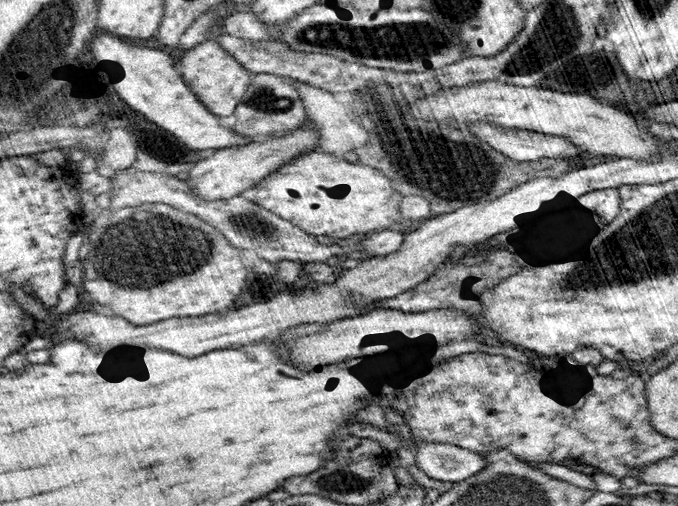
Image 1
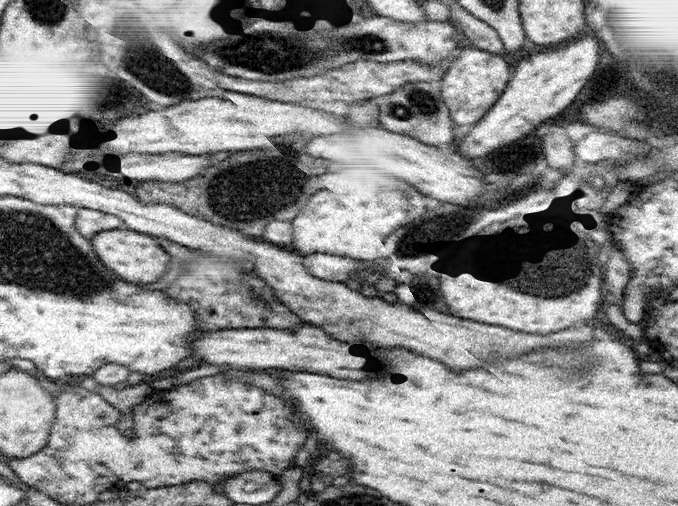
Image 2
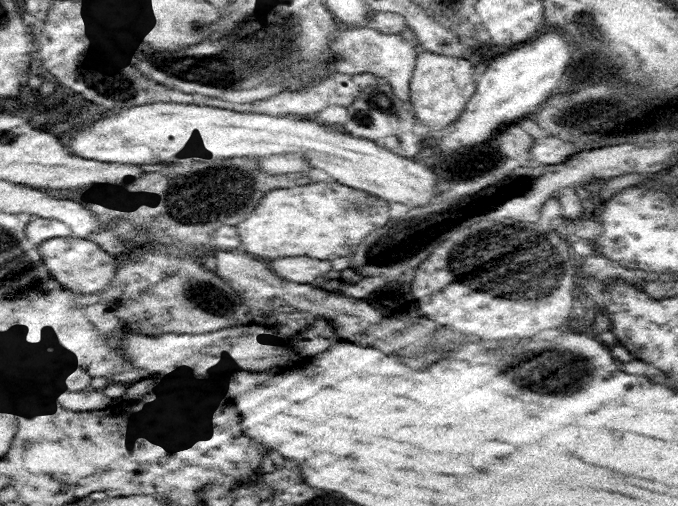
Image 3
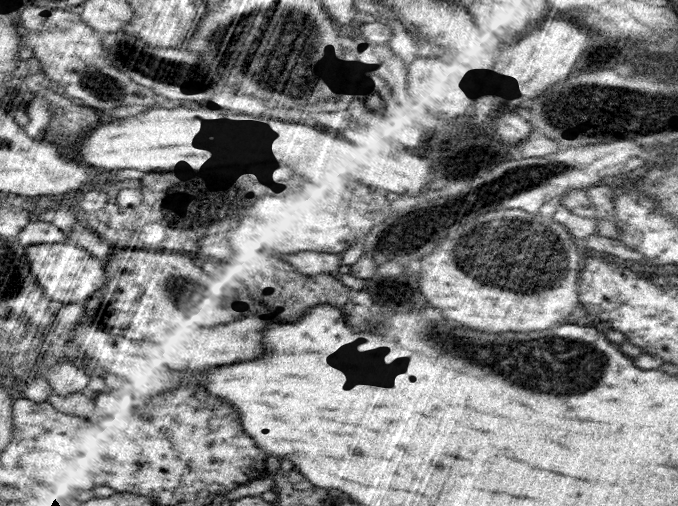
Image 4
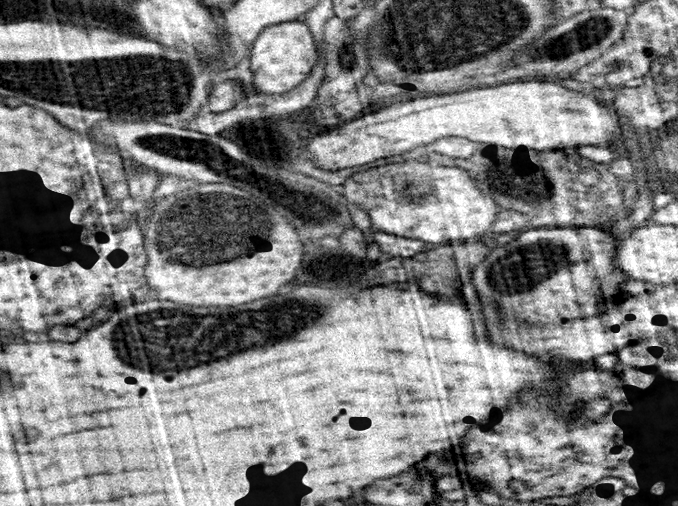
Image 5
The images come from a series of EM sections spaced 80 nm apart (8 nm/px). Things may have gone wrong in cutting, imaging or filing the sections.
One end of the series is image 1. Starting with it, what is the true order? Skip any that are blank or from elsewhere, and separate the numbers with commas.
1, 2, 3, 4, 5

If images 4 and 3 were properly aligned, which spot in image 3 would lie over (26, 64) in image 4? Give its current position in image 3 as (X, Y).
(31, 58)

